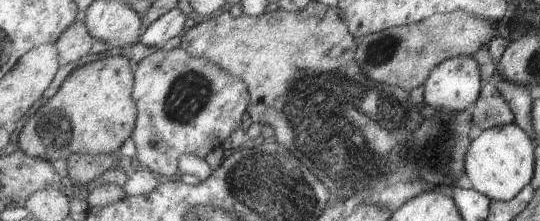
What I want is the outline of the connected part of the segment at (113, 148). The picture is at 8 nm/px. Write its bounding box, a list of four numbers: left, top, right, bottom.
[19,57,139,161]

